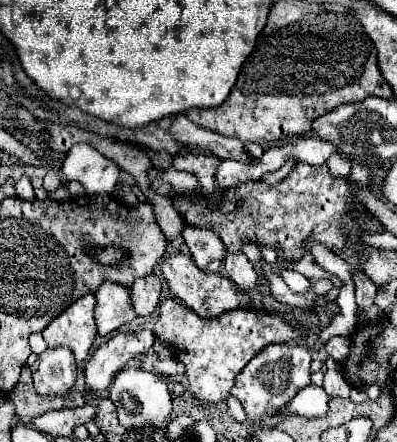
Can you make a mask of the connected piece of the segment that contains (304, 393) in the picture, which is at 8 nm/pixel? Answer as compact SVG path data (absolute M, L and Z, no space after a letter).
M307 385L297 393L297 397L283 407L283 411L295 413L299 417L323 417L329 407L327 407L327 393L319 385Z

